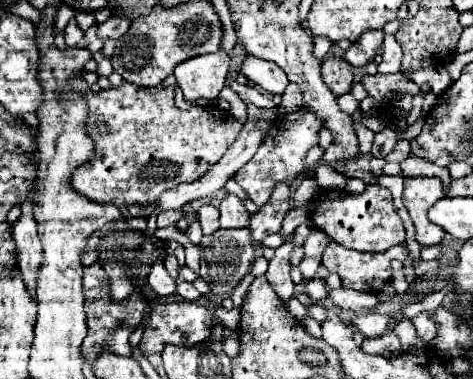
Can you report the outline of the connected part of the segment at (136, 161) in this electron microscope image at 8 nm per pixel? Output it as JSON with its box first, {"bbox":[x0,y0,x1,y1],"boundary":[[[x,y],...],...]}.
{"bbox":[72,78,242,208],"boundary":[[[74,78],[72,88],[88,102],[90,118],[94,118],[90,126],[104,122],[108,128],[106,136],[96,132],[96,128],[88,128],[96,142],[96,156],[92,162],[74,170],[72,186],[94,202],[112,202],[118,208],[130,204],[146,206],[176,184],[202,178],[242,130],[242,124],[218,106],[180,110],[174,102],[172,86],[142,88],[122,82],[118,88],[94,94],[84,78]]]}

